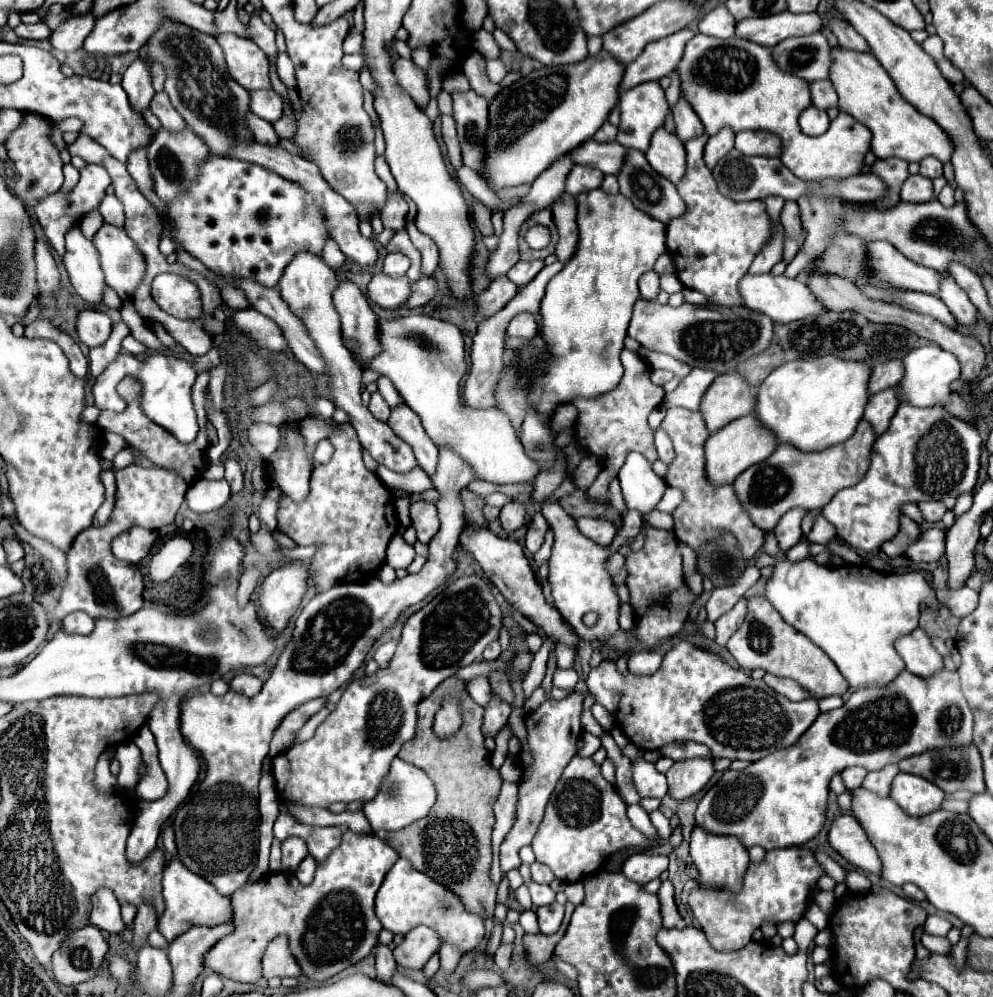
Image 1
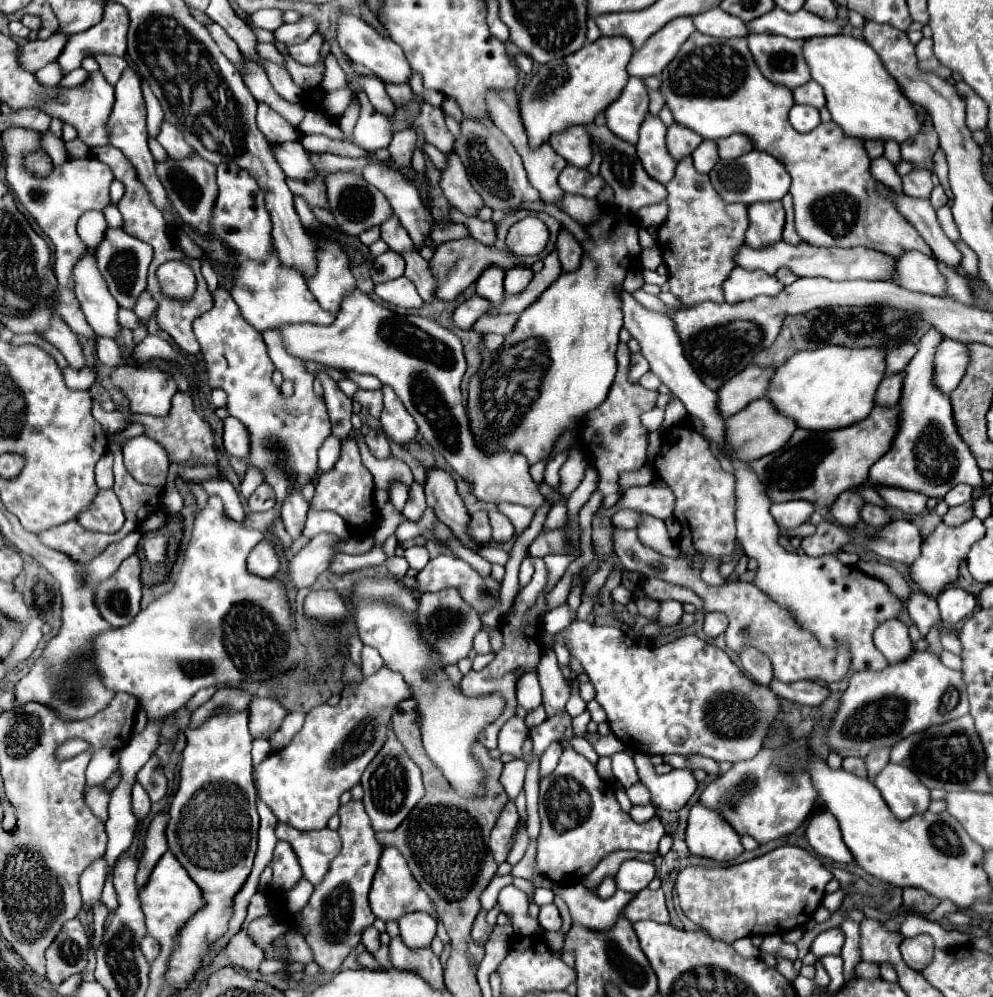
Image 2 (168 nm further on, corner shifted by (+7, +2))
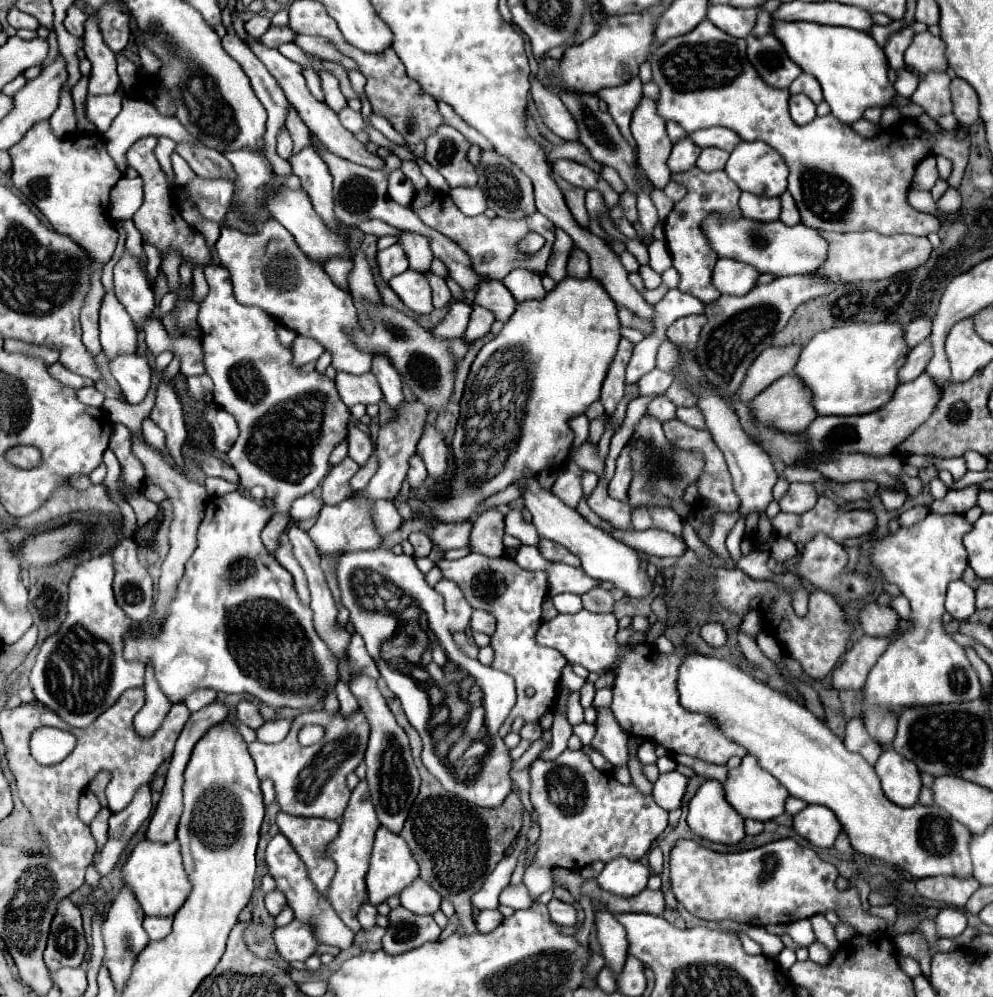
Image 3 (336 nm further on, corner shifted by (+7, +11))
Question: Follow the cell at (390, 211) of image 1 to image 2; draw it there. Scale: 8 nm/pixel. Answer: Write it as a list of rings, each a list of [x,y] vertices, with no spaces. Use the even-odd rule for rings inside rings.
[[[391,217],[381,225],[381,239],[395,251],[395,253],[409,253],[411,249],[417,249],[411,237],[407,237],[407,231],[401,227],[397,217]]]

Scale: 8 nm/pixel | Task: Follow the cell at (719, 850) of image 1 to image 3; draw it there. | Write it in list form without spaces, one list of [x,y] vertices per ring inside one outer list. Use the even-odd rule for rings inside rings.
[[[707,780],[689,802],[691,832],[709,842],[737,844],[745,838],[743,818],[727,804],[721,782]]]

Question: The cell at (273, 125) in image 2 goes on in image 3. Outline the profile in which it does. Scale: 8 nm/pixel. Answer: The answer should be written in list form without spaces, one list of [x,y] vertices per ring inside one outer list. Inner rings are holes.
[[[281,128],[279,134],[277,134],[277,154],[279,154],[281,158],[287,160],[287,158],[291,156],[291,152],[293,152],[293,140],[291,140],[291,134],[289,134],[287,128]]]

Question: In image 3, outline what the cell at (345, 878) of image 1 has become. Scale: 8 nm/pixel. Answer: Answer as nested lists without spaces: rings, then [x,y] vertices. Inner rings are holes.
[[[361,780],[357,784],[357,788],[353,790],[351,800],[349,800],[349,804],[345,808],[339,836],[327,848],[327,854],[337,864],[335,878],[331,880],[329,890],[327,890],[327,900],[333,906],[333,910],[337,912],[337,916],[345,922],[345,926],[351,928],[353,932],[361,930],[359,922],[357,922],[357,912],[359,912],[359,908],[363,904],[369,902],[367,888],[365,888],[365,876],[367,876],[367,870],[369,870],[369,860],[371,860],[371,850],[373,850],[373,838],[375,838],[377,828],[379,828],[379,820],[375,816],[373,804],[371,804],[369,788],[367,788],[367,782]]]

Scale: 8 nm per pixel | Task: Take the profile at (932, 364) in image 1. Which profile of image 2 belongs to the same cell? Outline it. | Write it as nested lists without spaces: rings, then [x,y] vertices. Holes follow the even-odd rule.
[[[945,339],[935,353],[935,385],[943,393],[951,393],[969,365],[969,349],[965,343]]]

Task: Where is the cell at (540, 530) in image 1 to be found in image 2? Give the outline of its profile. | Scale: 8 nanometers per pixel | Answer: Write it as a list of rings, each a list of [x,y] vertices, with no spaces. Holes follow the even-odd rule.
[[[541,531],[529,547],[531,557],[545,557],[547,553],[569,553],[563,531]]]

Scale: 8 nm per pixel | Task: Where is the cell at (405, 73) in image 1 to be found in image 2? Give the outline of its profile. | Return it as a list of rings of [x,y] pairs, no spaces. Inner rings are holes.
[[[341,11],[337,17],[337,41],[343,49],[343,53],[351,61],[365,65],[381,81],[385,81],[385,83],[407,83],[411,79],[411,67],[403,55],[403,49],[391,37],[383,37],[375,27],[367,25],[363,19],[359,19],[347,11]]]

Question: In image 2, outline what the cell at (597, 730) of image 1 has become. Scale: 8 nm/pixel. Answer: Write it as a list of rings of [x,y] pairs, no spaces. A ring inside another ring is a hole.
[[[571,681],[571,697],[569,697],[565,709],[569,711],[571,717],[577,717],[585,711],[585,701],[579,695],[579,681]]]

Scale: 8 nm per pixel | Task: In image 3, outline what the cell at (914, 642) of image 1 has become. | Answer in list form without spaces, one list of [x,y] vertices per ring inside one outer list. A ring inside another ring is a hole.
[[[867,602],[861,606],[859,622],[867,636],[891,636],[899,630],[899,616],[889,606],[879,606],[877,602]]]

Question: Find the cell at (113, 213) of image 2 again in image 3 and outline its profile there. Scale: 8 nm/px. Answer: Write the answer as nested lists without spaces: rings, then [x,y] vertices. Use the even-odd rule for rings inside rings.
[[[121,220],[121,224],[123,224],[125,234],[127,234],[127,238],[125,238],[125,246],[127,246],[127,250],[129,250],[133,256],[137,256],[137,258],[145,260],[145,252],[143,252],[143,240],[141,240],[139,230],[135,228],[135,224],[133,224],[131,220]]]

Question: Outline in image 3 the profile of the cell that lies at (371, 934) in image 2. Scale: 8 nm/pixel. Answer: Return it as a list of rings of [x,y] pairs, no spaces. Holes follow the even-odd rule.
[[[367,904],[367,906],[363,906],[363,908],[359,910],[357,918],[359,918],[363,930],[369,930],[369,928],[375,926],[375,920],[377,920],[377,908],[375,908],[373,904]]]

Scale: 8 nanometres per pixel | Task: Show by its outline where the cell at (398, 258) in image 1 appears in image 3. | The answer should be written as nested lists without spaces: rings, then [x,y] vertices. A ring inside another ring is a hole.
[[[393,244],[385,250],[377,252],[377,266],[381,272],[381,278],[387,282],[391,276],[397,276],[409,268],[407,256],[399,244]]]

